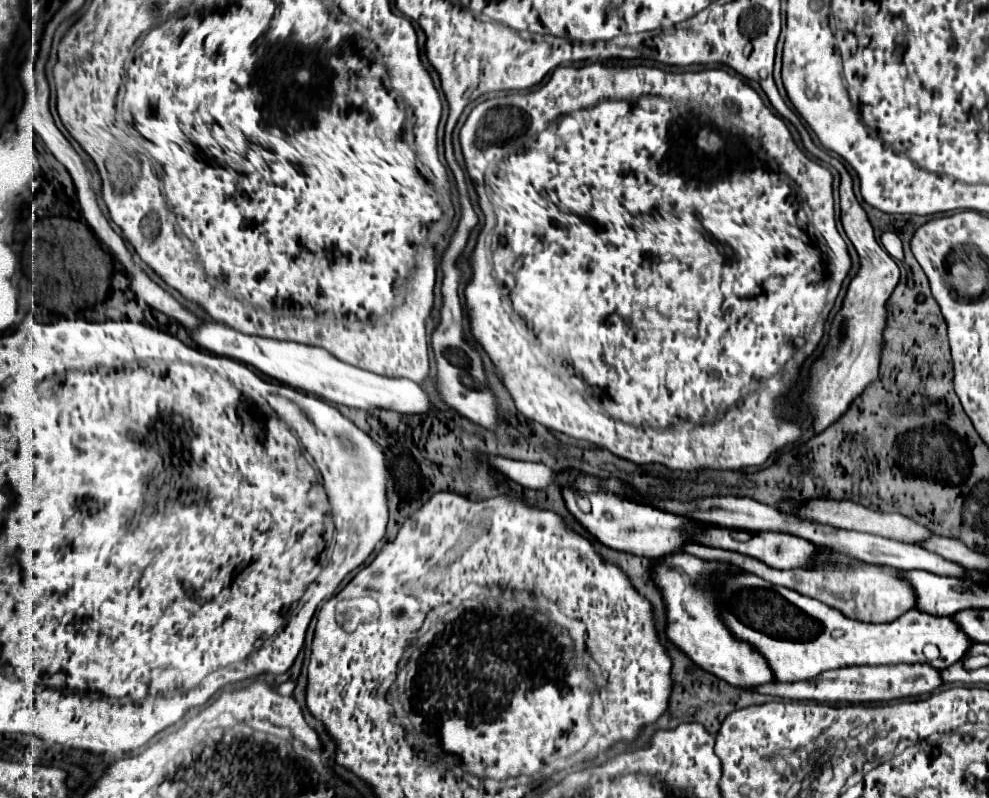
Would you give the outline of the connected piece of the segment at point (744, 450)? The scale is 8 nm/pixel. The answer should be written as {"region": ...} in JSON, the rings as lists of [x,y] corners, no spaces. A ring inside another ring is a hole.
{"region":[[[592,63],[584,67],[558,67],[552,73],[550,81],[538,87],[536,91],[510,93],[504,97],[494,97],[478,103],[470,111],[466,123],[460,129],[460,145],[466,159],[468,175],[476,183],[476,191],[480,195],[480,207],[486,215],[486,225],[478,237],[476,251],[472,253],[474,277],[466,287],[466,305],[470,309],[470,319],[472,319],[470,333],[472,339],[494,361],[498,375],[502,377],[504,385],[508,387],[516,403],[516,409],[522,415],[548,429],[566,433],[568,437],[590,441],[638,465],[662,463],[670,469],[680,469],[680,471],[694,471],[694,469],[738,471],[744,467],[762,465],[772,451],[800,437],[802,429],[796,414],[788,420],[781,413],[782,403],[787,404],[789,409],[795,408],[794,403],[787,397],[783,400],[781,398],[797,381],[803,361],[814,352],[824,334],[832,301],[838,295],[840,285],[850,269],[850,255],[846,251],[844,239],[836,229],[832,173],[798,149],[786,123],[764,105],[762,97],[752,87],[748,87],[746,83],[742,83],[738,75],[730,75],[722,67],[704,69],[696,73],[666,73],[662,69],[646,67],[646,65],[618,67],[604,63]],[[586,107],[588,111],[584,111],[584,115],[568,115],[572,111]],[[562,115],[568,115],[568,119],[560,119],[552,123],[548,131],[544,131],[550,121]],[[718,181],[722,181],[722,197],[718,193],[718,187],[714,187],[714,191],[700,189],[690,195],[690,185],[706,185],[706,183],[718,185]],[[589,385],[602,389],[608,395],[608,399],[614,403],[614,407],[603,404],[600,397],[595,397]]]}

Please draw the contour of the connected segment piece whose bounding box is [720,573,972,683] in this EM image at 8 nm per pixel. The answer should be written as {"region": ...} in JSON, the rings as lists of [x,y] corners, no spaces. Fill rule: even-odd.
{"region":[[[752,573],[726,577],[720,591],[724,595],[724,611],[732,633],[738,639],[756,645],[756,649],[768,659],[772,671],[776,671],[776,679],[784,683],[810,681],[824,671],[852,665],[930,663],[934,669],[942,671],[960,661],[972,643],[950,617],[936,617],[912,609],[892,623],[862,623],[848,619],[818,599],[786,587],[776,587]],[[928,643],[940,649],[936,661],[928,661],[922,653]]]}

